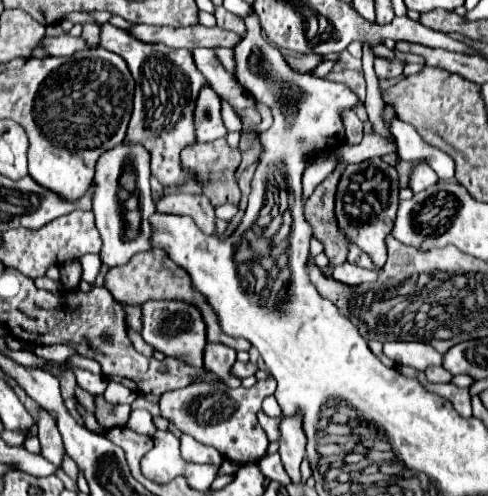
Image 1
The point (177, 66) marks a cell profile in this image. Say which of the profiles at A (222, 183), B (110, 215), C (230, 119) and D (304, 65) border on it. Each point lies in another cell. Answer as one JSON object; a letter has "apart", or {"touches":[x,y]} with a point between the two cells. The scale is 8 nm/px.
{"A":{"touches":[184,166]},"B":{"touches":[146,152]},"C":"apart","D":"apart"}

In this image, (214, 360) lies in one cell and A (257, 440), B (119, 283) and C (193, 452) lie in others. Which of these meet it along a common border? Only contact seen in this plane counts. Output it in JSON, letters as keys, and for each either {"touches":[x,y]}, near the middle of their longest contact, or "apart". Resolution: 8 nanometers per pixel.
{"A":{"touches":[230,387]},"B":{"touches":[224,344]},"C":"apart"}

